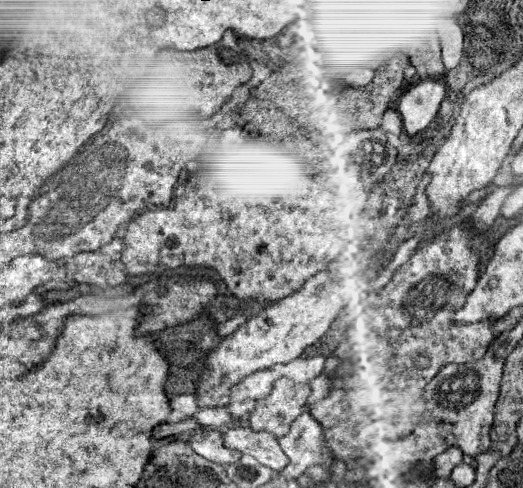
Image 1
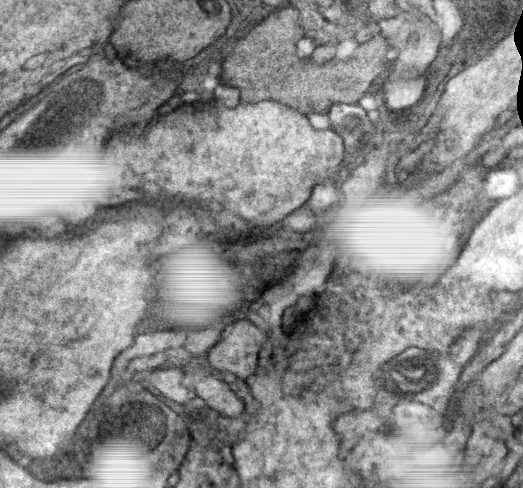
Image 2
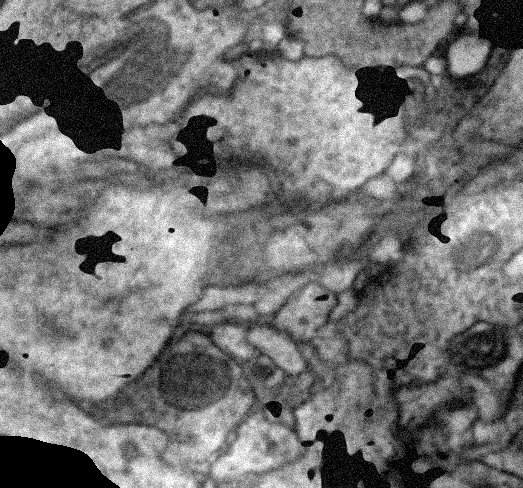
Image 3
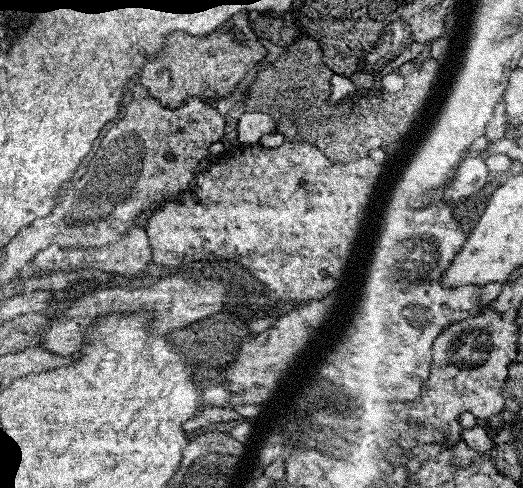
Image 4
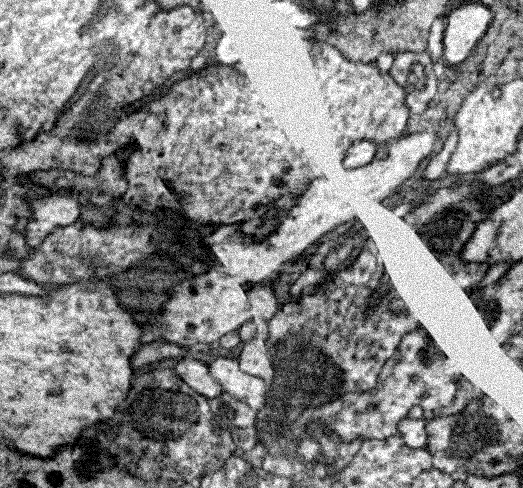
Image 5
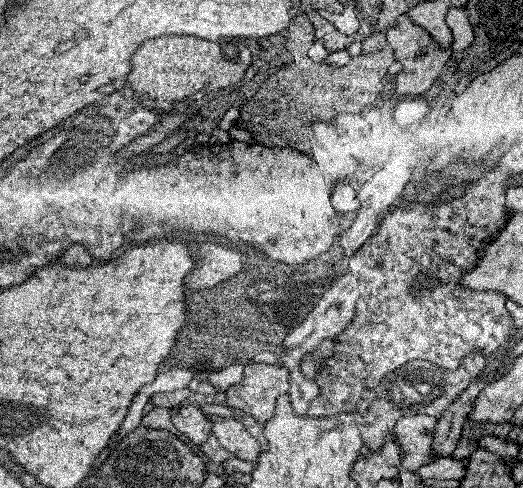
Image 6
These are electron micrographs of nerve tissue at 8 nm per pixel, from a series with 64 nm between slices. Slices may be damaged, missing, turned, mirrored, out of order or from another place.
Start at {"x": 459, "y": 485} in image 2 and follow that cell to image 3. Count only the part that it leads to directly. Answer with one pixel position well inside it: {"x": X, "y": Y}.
{"x": 522, "y": 460}

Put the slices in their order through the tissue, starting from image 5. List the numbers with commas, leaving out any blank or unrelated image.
5, 4, 1, 3, 2, 6

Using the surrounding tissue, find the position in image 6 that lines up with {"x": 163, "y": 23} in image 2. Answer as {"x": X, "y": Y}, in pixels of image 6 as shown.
{"x": 183, "y": 63}

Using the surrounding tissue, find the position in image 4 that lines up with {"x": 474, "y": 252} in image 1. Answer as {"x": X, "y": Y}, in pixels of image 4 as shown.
{"x": 467, "y": 207}

